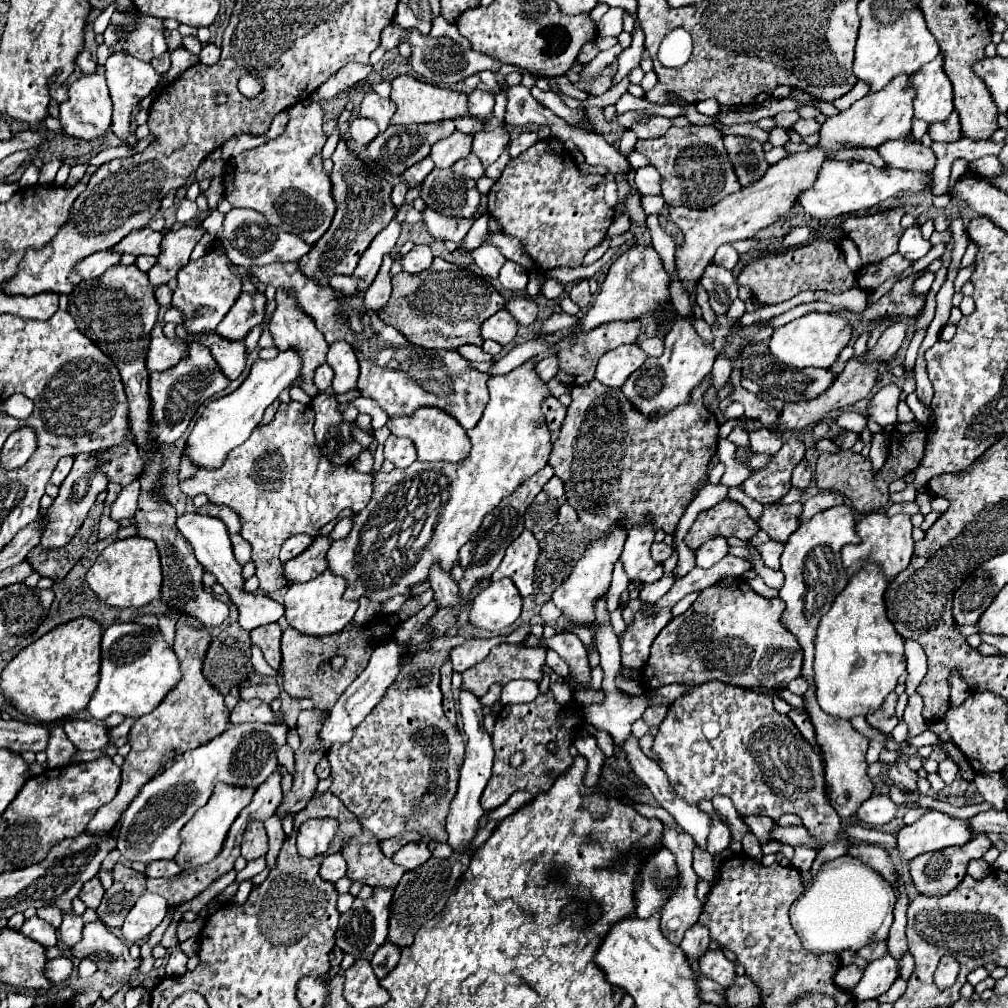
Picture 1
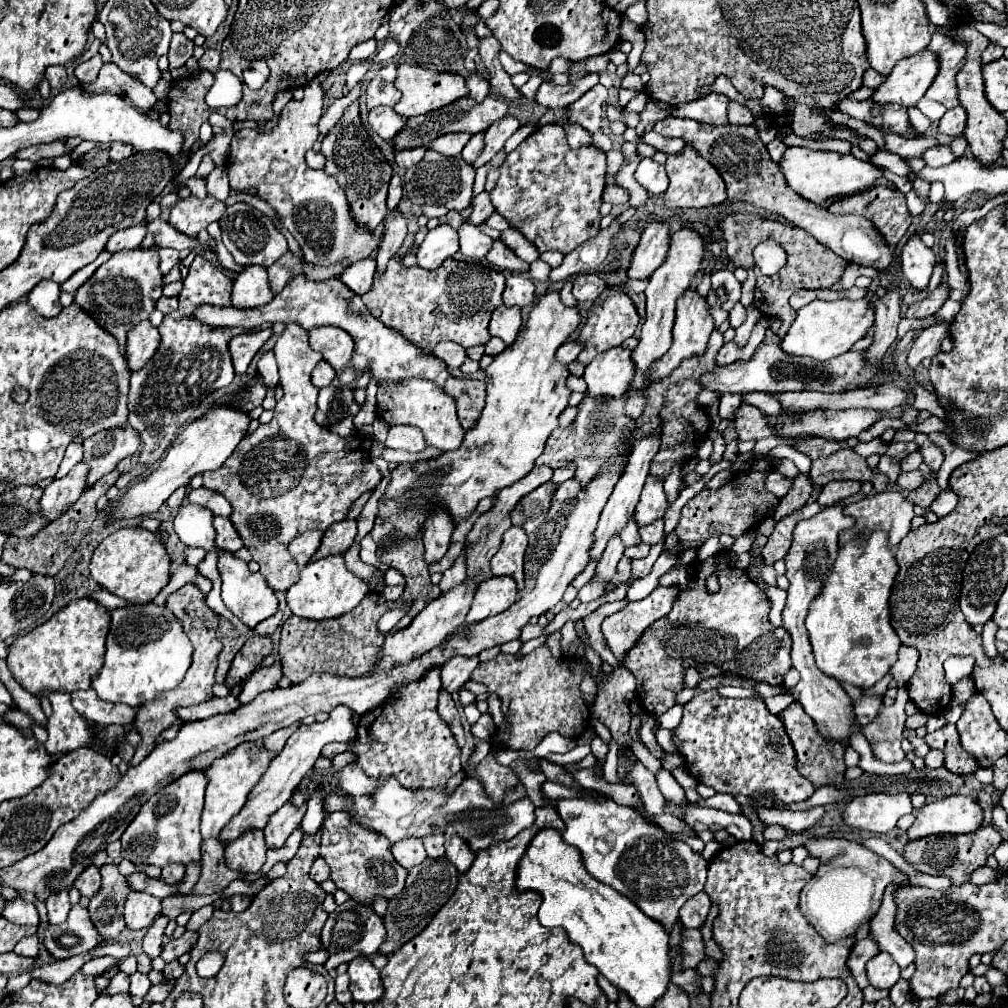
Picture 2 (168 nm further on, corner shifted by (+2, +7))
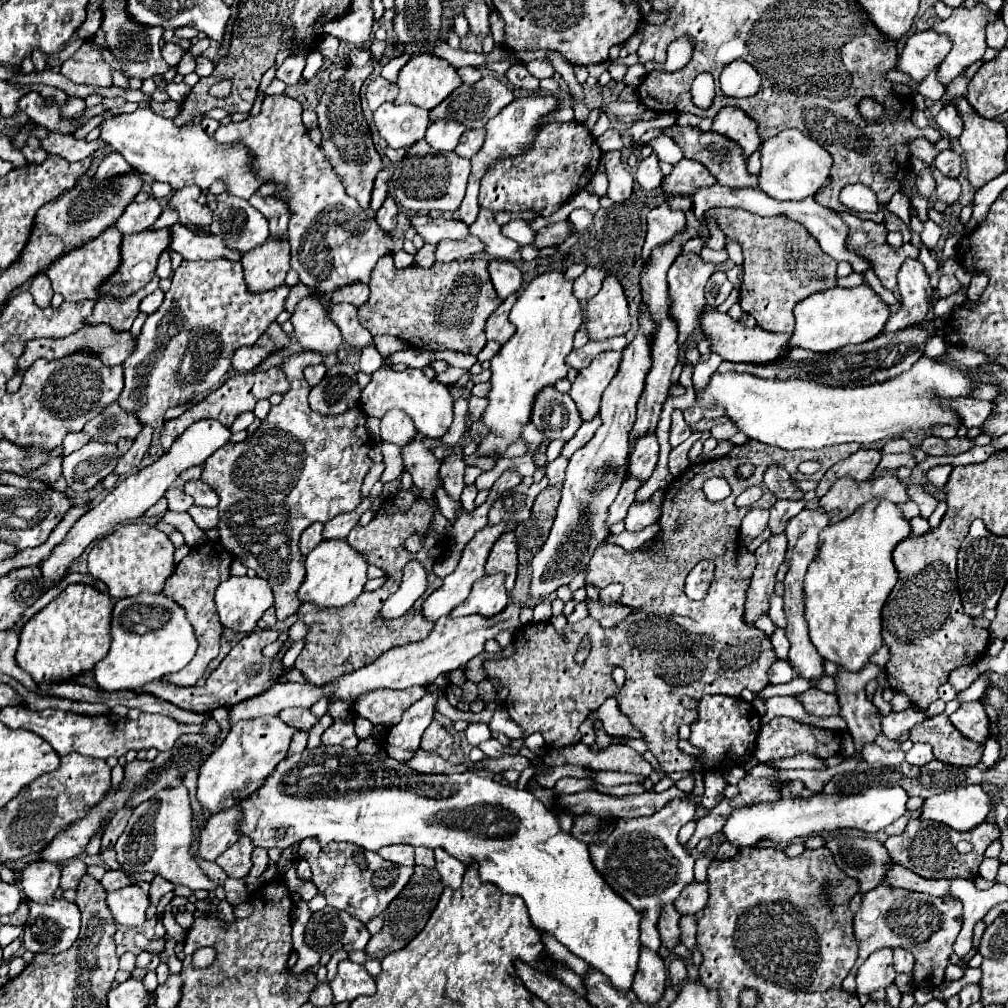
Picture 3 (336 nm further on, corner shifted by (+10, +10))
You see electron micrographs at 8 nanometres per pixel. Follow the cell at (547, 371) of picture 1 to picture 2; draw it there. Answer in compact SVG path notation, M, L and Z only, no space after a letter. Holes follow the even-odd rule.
M567 341L565 345L561 345L561 349L557 349L557 361L561 361L563 365L569 365L577 355L579 355L579 345L573 341Z

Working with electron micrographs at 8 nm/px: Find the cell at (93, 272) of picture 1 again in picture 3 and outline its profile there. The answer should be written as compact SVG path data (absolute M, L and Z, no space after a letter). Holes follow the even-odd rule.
M151 196L147 202L143 202L143 204L131 202L131 204L125 208L123 216L117 220L115 226L117 226L125 236L137 234L137 232L141 232L141 230L151 228L151 226L155 224L155 220L161 216L161 212L163 212L163 208L161 208L161 204L159 204L153 196Z

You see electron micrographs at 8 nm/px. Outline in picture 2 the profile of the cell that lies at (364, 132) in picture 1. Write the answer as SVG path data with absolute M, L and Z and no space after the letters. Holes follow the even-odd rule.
M377 107L369 111L369 125L379 137L391 141L395 133L403 127L403 117L397 115L391 107Z

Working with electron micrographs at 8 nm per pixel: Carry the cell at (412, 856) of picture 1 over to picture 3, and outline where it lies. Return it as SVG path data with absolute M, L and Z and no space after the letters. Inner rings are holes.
M393 844L393 846L385 846L381 850L377 850L379 856L383 856L389 862L395 864L403 864L403 866L413 866L413 846L405 846L405 844Z

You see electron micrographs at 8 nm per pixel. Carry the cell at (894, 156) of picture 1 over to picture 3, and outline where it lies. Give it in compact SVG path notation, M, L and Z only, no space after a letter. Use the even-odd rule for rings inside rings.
M943 150L935 158L935 166L937 166L939 172L943 172L943 176L959 178L959 174L961 174L961 156L955 154L953 150Z

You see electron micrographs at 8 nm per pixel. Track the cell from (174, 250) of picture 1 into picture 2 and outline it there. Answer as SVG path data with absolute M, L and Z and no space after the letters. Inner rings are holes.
M211 195L203 201L189 197L171 207L169 223L177 231L185 233L187 237L197 237L197 233L201 229L205 229L213 221L219 221L219 217L223 217L223 213L225 213L225 205L221 201L215 201L215 197L211 197Z

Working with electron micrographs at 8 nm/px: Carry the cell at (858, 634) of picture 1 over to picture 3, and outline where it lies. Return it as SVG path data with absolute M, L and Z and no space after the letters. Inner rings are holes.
M875 498L873 502L867 502L865 506L861 506L861 510L855 510L849 518L841 522L829 524L819 534L817 558L811 562L805 576L805 620L809 624L809 638L825 660L831 660L851 672L857 672L869 662L869 656L883 646L881 608L897 582L897 572L891 554L893 548L909 534L909 520L903 516L897 504L885 498Z

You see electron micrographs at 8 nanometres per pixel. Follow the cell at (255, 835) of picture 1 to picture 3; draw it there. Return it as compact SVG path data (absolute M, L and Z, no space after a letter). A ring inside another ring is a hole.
M239 836L239 840L217 858L217 864L227 872L229 878L245 878L247 872L251 870L251 852L253 852L251 840Z

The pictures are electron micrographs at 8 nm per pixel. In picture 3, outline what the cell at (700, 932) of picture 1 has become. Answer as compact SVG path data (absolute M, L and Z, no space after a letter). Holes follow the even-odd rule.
M693 880L693 886L687 886L687 890L681 892L681 898L677 898L675 910L679 914L697 914L699 910L705 908L707 898L709 898L707 884Z

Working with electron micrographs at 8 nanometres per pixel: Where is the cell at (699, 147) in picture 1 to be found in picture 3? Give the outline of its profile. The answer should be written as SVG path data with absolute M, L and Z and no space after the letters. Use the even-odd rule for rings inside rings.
M683 158L681 162L677 162L673 166L671 176L667 176L663 180L663 190L667 196L671 194L683 194L683 196L691 196L693 188L697 186L713 186L717 180L713 178L713 174L709 174L709 170L705 170L705 166L701 166L699 162L687 160Z

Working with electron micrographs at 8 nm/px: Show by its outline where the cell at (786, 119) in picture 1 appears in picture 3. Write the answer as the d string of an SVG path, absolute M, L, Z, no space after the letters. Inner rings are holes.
M923 170L923 172L917 174L917 192L919 192L921 196L929 198L929 196L933 194L935 187L935 178L933 178L933 174L931 174L929 170Z

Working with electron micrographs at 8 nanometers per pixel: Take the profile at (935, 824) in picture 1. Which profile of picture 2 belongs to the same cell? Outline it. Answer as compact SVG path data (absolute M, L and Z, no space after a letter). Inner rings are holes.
M951 795L923 805L915 823L907 829L907 837L923 839L927 835L973 833L981 827L981 821L983 811L975 799L967 795Z

